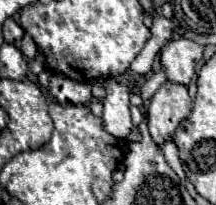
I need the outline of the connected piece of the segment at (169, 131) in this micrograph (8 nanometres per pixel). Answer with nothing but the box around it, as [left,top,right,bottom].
[147,83,191,147]

